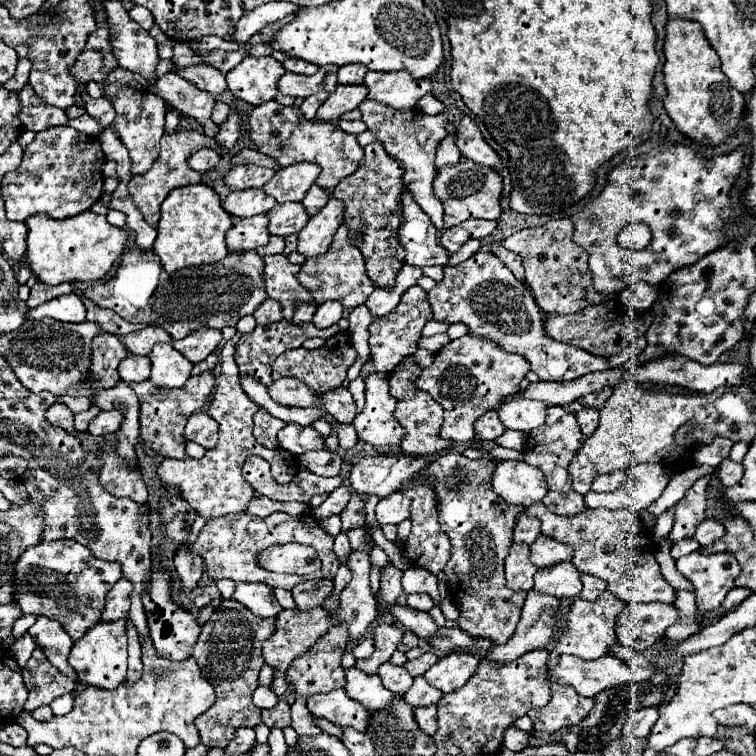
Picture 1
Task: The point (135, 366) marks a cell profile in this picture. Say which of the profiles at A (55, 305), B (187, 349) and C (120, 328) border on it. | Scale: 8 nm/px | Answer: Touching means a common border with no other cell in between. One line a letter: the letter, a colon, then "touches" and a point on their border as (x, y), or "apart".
A: apart
B: apart
C: apart

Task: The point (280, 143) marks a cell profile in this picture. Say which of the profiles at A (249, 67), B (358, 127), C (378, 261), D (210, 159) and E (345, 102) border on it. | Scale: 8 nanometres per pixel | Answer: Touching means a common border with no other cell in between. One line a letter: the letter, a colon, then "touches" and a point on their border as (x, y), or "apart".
A: touches (263, 102)
B: touches (345, 130)
C: touches (352, 173)
D: apart
E: touches (325, 121)

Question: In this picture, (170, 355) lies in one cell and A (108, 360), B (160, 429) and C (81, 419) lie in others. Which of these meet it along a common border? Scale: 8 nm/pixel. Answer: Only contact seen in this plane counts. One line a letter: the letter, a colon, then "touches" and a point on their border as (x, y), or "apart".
A: apart
B: touches (169, 387)
C: apart

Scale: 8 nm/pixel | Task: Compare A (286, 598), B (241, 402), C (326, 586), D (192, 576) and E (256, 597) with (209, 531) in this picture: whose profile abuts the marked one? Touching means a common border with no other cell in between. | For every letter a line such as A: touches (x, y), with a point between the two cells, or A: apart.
A: touches (282, 588)
B: touches (226, 515)
C: touches (311, 579)
D: touches (197, 555)
E: touches (257, 581)

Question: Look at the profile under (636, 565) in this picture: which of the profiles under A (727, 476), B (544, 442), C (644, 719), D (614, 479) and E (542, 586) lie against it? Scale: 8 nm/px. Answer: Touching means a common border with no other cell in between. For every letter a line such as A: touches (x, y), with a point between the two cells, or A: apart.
A: apart
B: touches (561, 514)
C: apart
D: apart
E: touches (575, 567)

